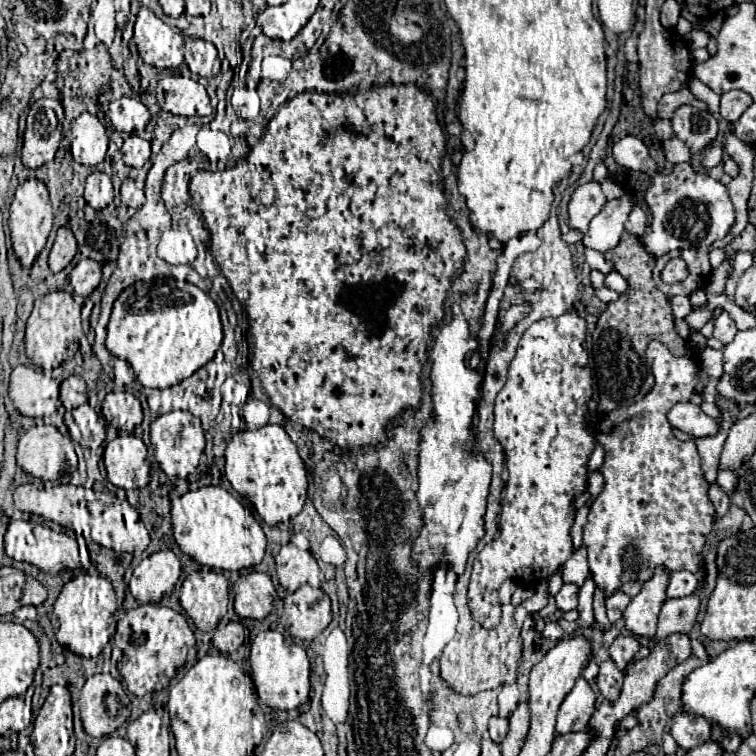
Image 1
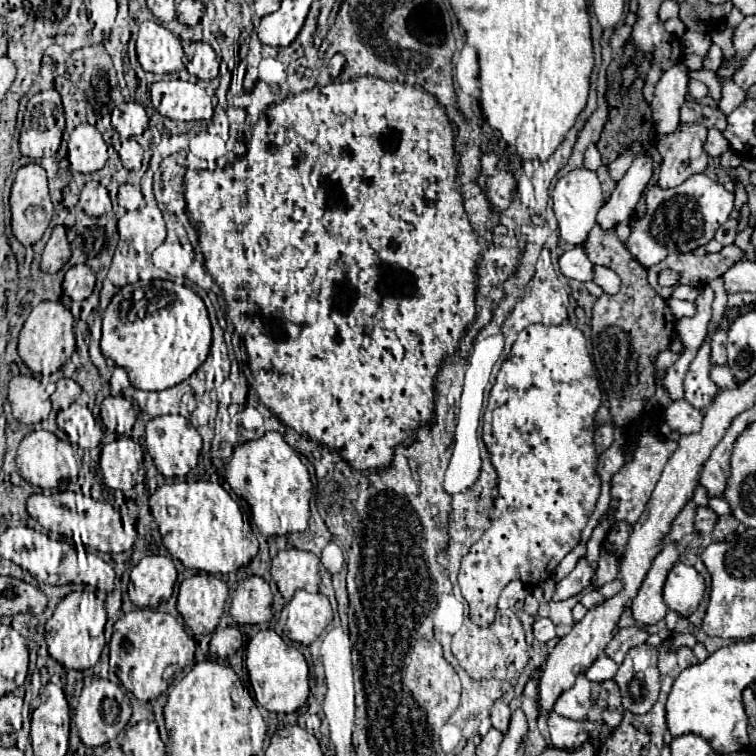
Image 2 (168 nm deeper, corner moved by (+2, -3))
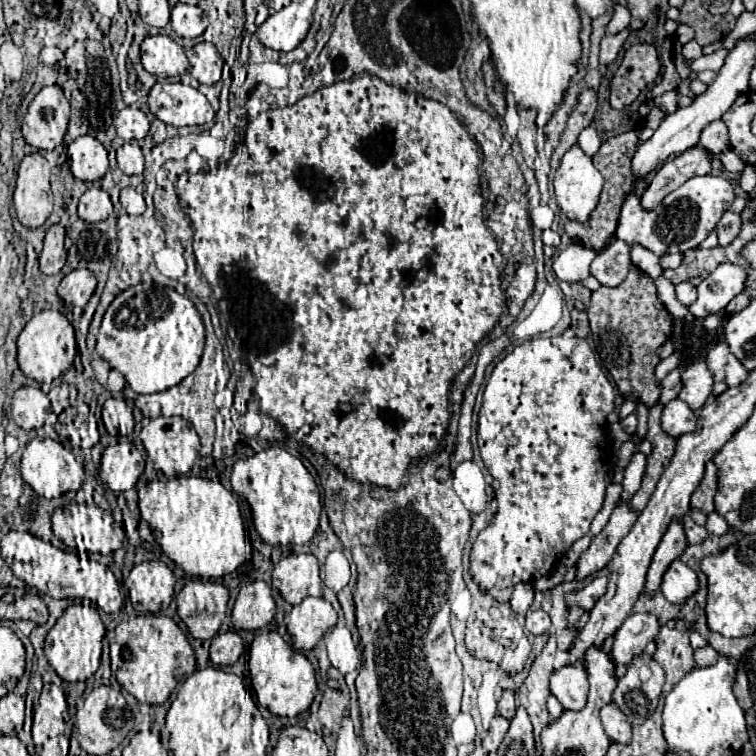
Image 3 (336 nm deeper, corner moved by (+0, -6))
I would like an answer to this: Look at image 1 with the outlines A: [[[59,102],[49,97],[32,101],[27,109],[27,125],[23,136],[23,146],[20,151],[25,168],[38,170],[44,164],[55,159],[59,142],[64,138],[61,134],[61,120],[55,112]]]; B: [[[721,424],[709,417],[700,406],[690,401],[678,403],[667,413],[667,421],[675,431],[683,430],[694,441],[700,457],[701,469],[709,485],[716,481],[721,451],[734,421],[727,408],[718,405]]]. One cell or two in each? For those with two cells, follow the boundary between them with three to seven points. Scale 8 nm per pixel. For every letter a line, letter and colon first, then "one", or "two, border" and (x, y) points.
A: one
B: two, border (719, 424), (714, 435), (693, 440)

